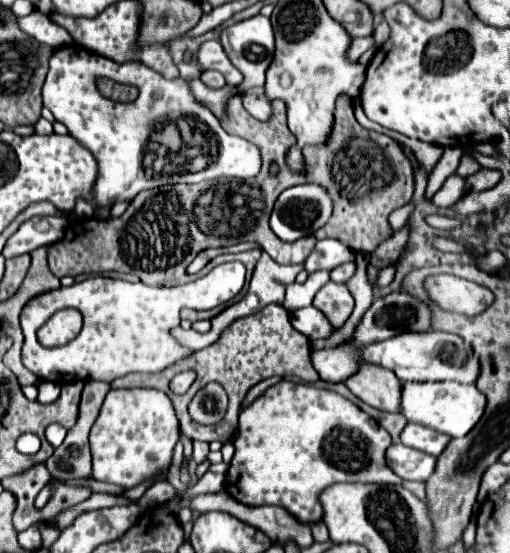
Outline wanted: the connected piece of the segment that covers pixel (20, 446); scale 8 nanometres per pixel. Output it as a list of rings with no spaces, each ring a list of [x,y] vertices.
[[[23,434],[19,440],[17,440],[17,450],[23,452],[23,454],[37,454],[41,448],[41,440],[37,434]]]

